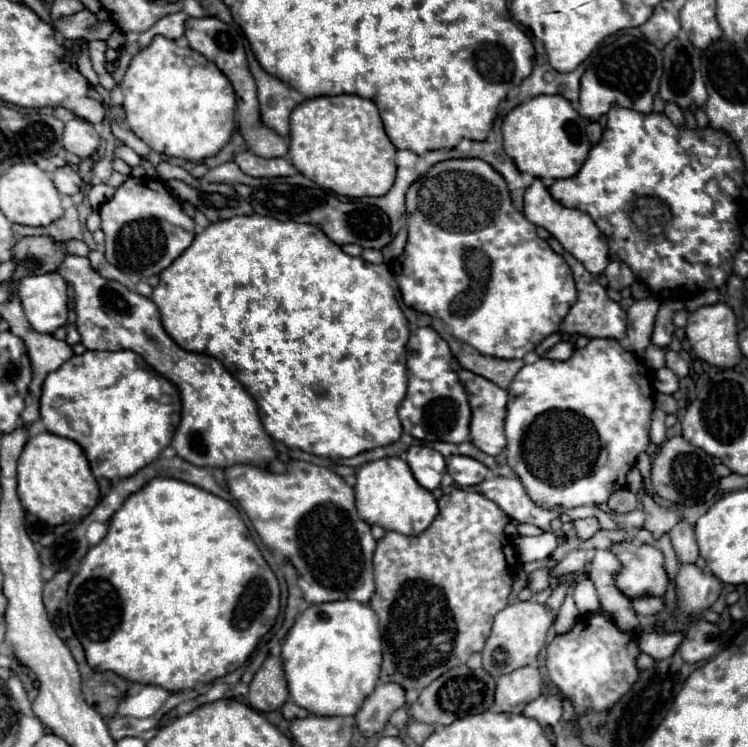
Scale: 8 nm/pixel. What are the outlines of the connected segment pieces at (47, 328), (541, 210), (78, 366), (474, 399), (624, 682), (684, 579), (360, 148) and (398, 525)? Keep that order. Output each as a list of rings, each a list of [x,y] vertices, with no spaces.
[[[58,272],[42,276],[26,276],[18,282],[18,298],[24,308],[26,320],[36,332],[54,334],[66,324],[66,282]]]
[[[534,178],[534,182],[528,186],[528,190],[524,194],[524,216],[532,224],[546,228],[562,244],[562,248],[566,252],[570,252],[576,260],[580,260],[584,264],[584,268],[590,274],[598,276],[608,266],[608,262],[610,262],[608,242],[604,240],[604,236],[600,236],[600,230],[596,228],[594,220],[586,212],[580,212],[576,208],[566,208],[566,206],[558,204],[556,200],[552,200],[552,194],[548,192],[548,188],[544,186],[544,182],[540,178]]]
[[[86,350],[44,380],[40,416],[46,430],[78,442],[96,478],[128,478],[154,462],[170,444],[180,420],[178,388],[140,360],[132,350]]]
[[[460,369],[458,377],[466,389],[471,406],[470,440],[476,448],[490,456],[498,456],[506,448],[506,436],[504,436],[504,418],[506,418],[506,407],[508,392],[486,378],[476,375],[468,370]]]
[[[604,614],[582,616],[574,628],[556,636],[548,644],[546,668],[548,678],[554,682],[578,712],[608,710],[612,708],[638,680],[636,658],[640,656],[636,634],[622,632]]]
[[[680,564],[676,586],[680,610],[688,616],[698,616],[706,608],[710,608],[722,592],[722,582],[696,564]]]
[[[356,94],[304,100],[290,114],[288,158],[300,174],[340,196],[384,196],[396,176],[396,148],[388,140],[378,108]]]
[[[398,456],[380,458],[374,462],[366,462],[356,470],[356,510],[362,520],[368,524],[378,524],[384,530],[394,530],[406,536],[416,536],[424,532],[438,514],[438,504],[426,488],[422,488],[412,476],[406,460]]]

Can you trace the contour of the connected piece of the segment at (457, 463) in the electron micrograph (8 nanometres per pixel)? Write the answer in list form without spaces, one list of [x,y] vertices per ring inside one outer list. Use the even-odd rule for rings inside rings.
[[[450,456],[446,464],[448,464],[448,474],[462,488],[480,484],[480,480],[486,480],[490,476],[490,470],[482,462],[470,456]]]

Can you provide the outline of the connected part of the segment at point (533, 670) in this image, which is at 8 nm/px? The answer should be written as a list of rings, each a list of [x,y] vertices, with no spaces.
[[[534,664],[504,674],[498,678],[496,684],[494,710],[520,714],[528,702],[536,700],[542,694],[542,686],[544,686],[542,672]]]

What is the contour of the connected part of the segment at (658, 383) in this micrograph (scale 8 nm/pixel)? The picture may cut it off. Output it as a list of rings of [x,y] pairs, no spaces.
[[[660,368],[656,370],[656,378],[654,378],[654,388],[658,392],[664,394],[674,394],[678,390],[678,378],[670,368]]]

